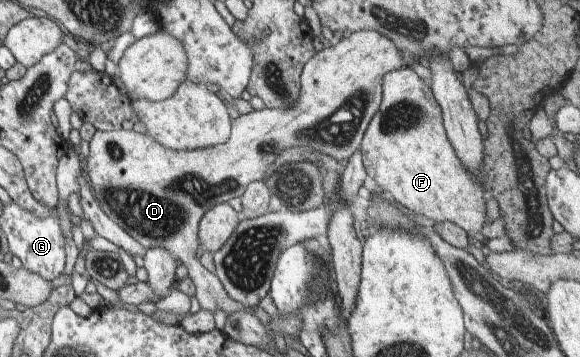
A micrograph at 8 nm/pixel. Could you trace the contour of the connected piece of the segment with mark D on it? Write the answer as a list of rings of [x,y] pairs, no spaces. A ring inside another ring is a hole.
[[[355,31],[345,35],[335,46],[317,51],[303,65],[297,103],[284,109],[266,107],[232,119],[232,129],[226,143],[204,149],[176,151],[159,144],[147,133],[128,131],[122,127],[110,131],[96,130],[83,150],[84,174],[101,210],[117,226],[121,226],[146,249],[167,249],[188,268],[188,276],[194,282],[201,309],[212,313],[224,310],[229,315],[249,310],[233,300],[217,275],[199,262],[201,246],[198,228],[203,215],[220,202],[228,203],[231,198],[241,198],[250,182],[265,180],[265,172],[271,169],[276,156],[285,148],[303,146],[323,152],[337,162],[349,160],[360,148],[364,132],[380,107],[383,77],[405,65],[401,51],[389,37],[377,31]]]

